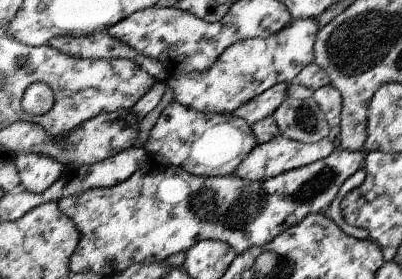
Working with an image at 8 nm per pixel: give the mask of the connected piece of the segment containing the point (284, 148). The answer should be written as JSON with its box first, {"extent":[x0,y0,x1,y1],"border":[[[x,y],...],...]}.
{"extent":[232,136,334,182],"border":[[[276,136],[267,144],[258,144],[250,153],[250,156],[234,170],[232,175],[255,182],[270,180],[273,177],[290,172],[293,169],[301,168],[308,164],[314,164],[315,161],[326,159],[328,156],[331,156],[334,151],[333,141],[329,141],[327,138],[318,143],[307,144],[291,140],[287,137]]]}

